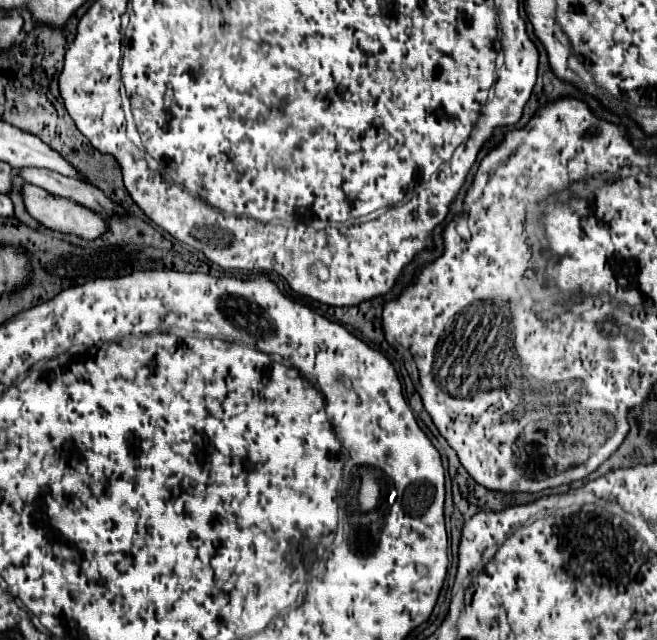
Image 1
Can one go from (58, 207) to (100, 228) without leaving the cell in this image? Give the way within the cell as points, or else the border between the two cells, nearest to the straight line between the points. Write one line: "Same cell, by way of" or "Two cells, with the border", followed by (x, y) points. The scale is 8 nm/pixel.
Same cell, by way of (79, 219)

